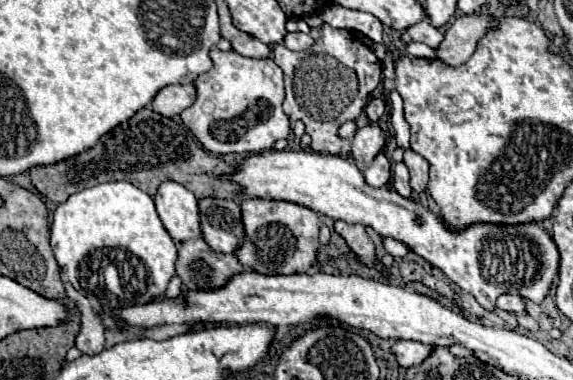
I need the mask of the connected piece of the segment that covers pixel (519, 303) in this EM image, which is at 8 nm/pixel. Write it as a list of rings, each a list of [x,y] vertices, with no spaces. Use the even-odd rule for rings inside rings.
[[[501,295],[497,299],[497,309],[509,311],[509,313],[523,313],[525,303],[523,303],[523,299],[519,295]]]

